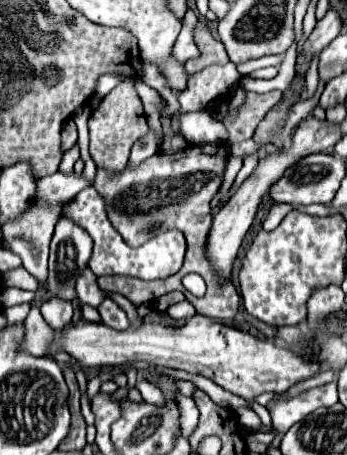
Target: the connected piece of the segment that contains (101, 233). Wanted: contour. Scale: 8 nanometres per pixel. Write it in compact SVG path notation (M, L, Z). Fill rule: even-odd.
M83 189L81 193L77 193L77 197L63 207L63 213L91 235L95 247L89 259L89 267L93 269L95 275L129 275L139 279L165 279L181 269L185 255L185 237L181 231L173 229L167 233L159 233L151 241L143 243L141 249L131 249L109 223L105 201L95 189Z

